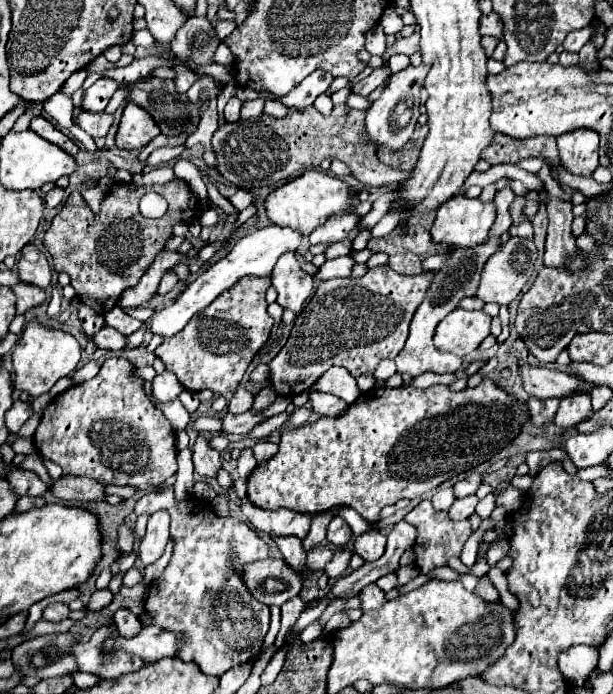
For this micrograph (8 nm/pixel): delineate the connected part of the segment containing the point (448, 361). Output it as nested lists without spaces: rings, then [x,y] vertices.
[[[493,235],[489,241],[485,241],[483,245],[477,245],[475,249],[463,249],[463,247],[457,247],[449,257],[447,261],[441,265],[439,271],[435,271],[433,275],[433,281],[425,293],[425,299],[423,303],[417,307],[415,315],[413,315],[413,321],[411,321],[411,331],[409,331],[409,339],[403,347],[403,351],[399,353],[399,357],[395,357],[395,363],[397,363],[397,371],[399,373],[409,373],[413,377],[417,375],[423,375],[427,371],[431,373],[455,373],[463,359],[457,357],[457,355],[443,355],[435,345],[433,345],[433,335],[435,335],[435,327],[439,325],[439,321],[449,315],[463,297],[475,297],[477,293],[477,287],[479,287],[479,279],[481,279],[481,271],[483,271],[483,265],[487,263],[487,259],[499,249],[499,243],[501,243],[501,237],[499,235]]]

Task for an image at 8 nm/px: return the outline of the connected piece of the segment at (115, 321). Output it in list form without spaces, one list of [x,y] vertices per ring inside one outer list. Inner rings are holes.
[[[119,307],[111,309],[109,313],[105,313],[105,321],[107,321],[109,327],[117,329],[117,331],[123,333],[123,335],[131,335],[131,333],[135,333],[135,331],[143,325],[141,321],[137,321],[137,319],[129,317],[129,315],[125,315]]]

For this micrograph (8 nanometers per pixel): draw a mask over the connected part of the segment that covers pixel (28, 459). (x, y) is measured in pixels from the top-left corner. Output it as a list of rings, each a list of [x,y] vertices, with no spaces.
[[[38,452],[26,455],[20,467],[24,470],[30,470],[37,473],[40,479],[45,482],[49,488],[53,486],[53,480],[43,465],[43,457]]]

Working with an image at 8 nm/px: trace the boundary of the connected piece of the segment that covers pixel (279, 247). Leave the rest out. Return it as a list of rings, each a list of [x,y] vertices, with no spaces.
[[[269,225],[269,227],[263,227],[263,229],[255,229],[251,233],[247,233],[245,237],[241,237],[235,247],[231,249],[231,253],[215,263],[213,267],[209,267],[207,271],[199,273],[195,277],[195,281],[191,281],[187,285],[187,289],[177,297],[177,301],[169,307],[163,307],[159,309],[153,317],[151,317],[151,333],[155,335],[161,335],[161,337],[173,337],[175,333],[179,333],[187,321],[201,309],[205,309],[217,295],[221,295],[225,289],[233,287],[241,277],[245,275],[255,275],[255,277],[267,277],[271,275],[271,269],[275,267],[275,261],[283,255],[283,253],[289,253],[289,251],[297,251],[297,247],[301,245],[303,241],[303,235],[291,227],[279,227],[279,225]]]

